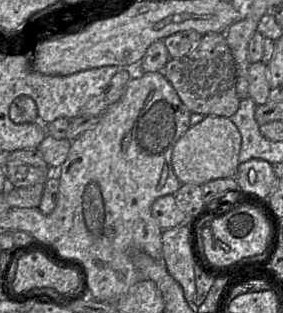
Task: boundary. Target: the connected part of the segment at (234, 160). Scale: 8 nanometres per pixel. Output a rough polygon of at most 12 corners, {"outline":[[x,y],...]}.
{"outline":[[206,116],[176,142],[181,184],[236,176],[241,134]]}

